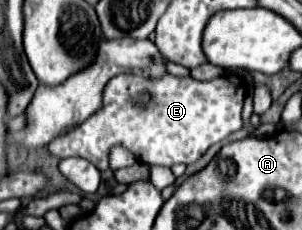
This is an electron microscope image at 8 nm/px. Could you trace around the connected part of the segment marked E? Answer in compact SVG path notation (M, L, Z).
M163 75L161 79L147 79L147 77L133 77L129 79L129 99L115 99L115 79L105 85L103 91L103 105L93 113L87 121L83 121L73 133L61 133L61 137L55 137L49 143L49 151L63 157L83 157L91 161L99 171L105 171L109 167L107 155L113 145L127 147L141 163L153 163L153 165L165 165L171 167L175 163L193 163L197 161L211 145L223 141L227 135L239 131L243 127L241 111L243 101L247 95L247 81L239 75L221 75L211 81L197 81L193 77L173 77Z

